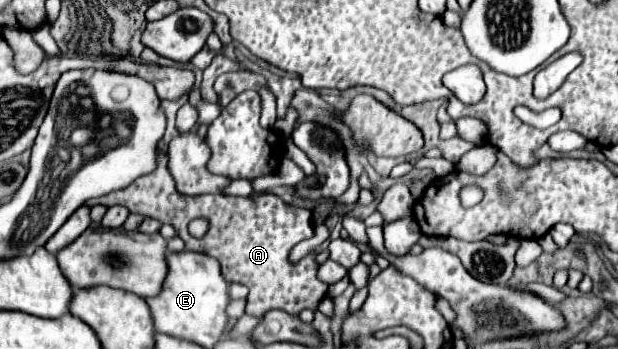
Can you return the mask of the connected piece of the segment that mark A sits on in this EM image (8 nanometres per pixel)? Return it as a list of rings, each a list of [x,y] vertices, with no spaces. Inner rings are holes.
[[[159,152],[159,166],[155,172],[137,178],[125,190],[111,192],[101,198],[91,198],[87,204],[103,206],[125,206],[129,212],[137,212],[149,218],[157,218],[163,224],[171,224],[179,238],[185,242],[187,250],[203,252],[219,260],[221,274],[227,282],[237,282],[249,288],[245,314],[263,316],[265,312],[277,308],[287,314],[297,316],[301,310],[317,310],[319,302],[327,292],[327,284],[317,280],[315,256],[307,254],[301,262],[291,264],[287,260],[291,248],[313,236],[311,212],[285,204],[279,196],[263,192],[257,196],[223,196],[223,194],[203,194],[203,196],[179,196],[175,190],[173,176],[167,168],[167,154]],[[193,218],[207,218],[209,232],[197,240],[187,232],[187,224]]]

